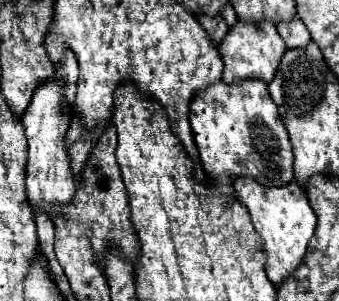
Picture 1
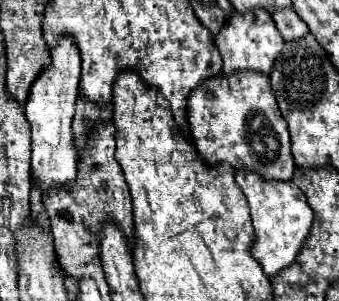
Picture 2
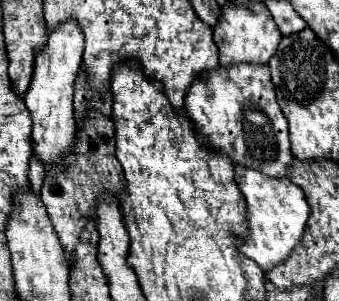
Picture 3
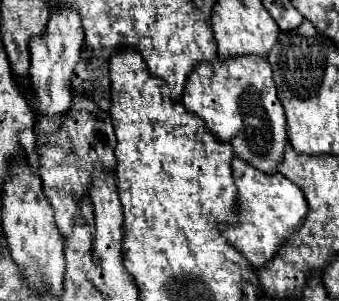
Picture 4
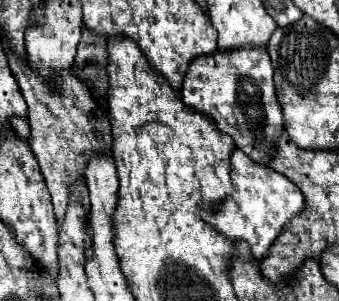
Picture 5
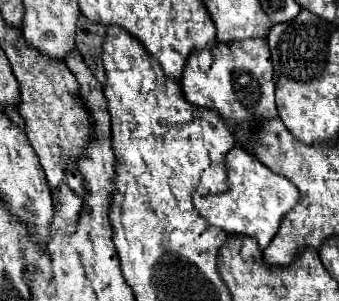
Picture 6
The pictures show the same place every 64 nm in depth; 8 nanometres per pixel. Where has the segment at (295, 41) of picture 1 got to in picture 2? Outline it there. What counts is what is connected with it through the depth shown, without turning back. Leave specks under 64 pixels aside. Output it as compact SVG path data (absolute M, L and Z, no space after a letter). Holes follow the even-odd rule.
M284 8L284 10L278 10L278 12L272 12L272 18L274 18L276 28L280 30L284 40L298 40L300 36L308 34L306 22L292 8Z

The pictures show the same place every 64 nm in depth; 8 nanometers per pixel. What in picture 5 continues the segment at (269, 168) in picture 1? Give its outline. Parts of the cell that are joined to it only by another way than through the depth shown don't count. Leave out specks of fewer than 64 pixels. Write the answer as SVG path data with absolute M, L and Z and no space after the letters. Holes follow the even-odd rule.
M266 46L216 50L208 56L198 56L192 60L182 82L184 104L210 116L224 134L232 136L242 152L262 164L268 162L274 142L284 130L282 110L274 92L272 64Z

